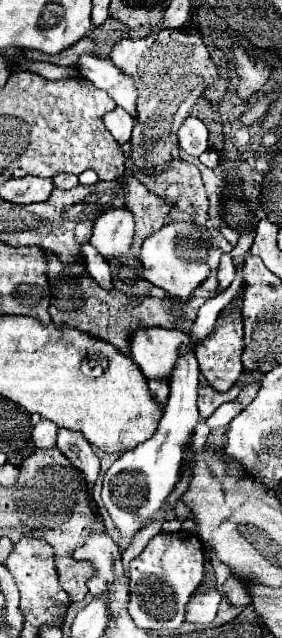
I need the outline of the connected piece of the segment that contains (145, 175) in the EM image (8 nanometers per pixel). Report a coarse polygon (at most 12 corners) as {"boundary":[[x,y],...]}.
{"boundary":[[180,158],[156,172],[126,170],[172,204],[170,222],[206,226],[208,198],[200,170]]}

